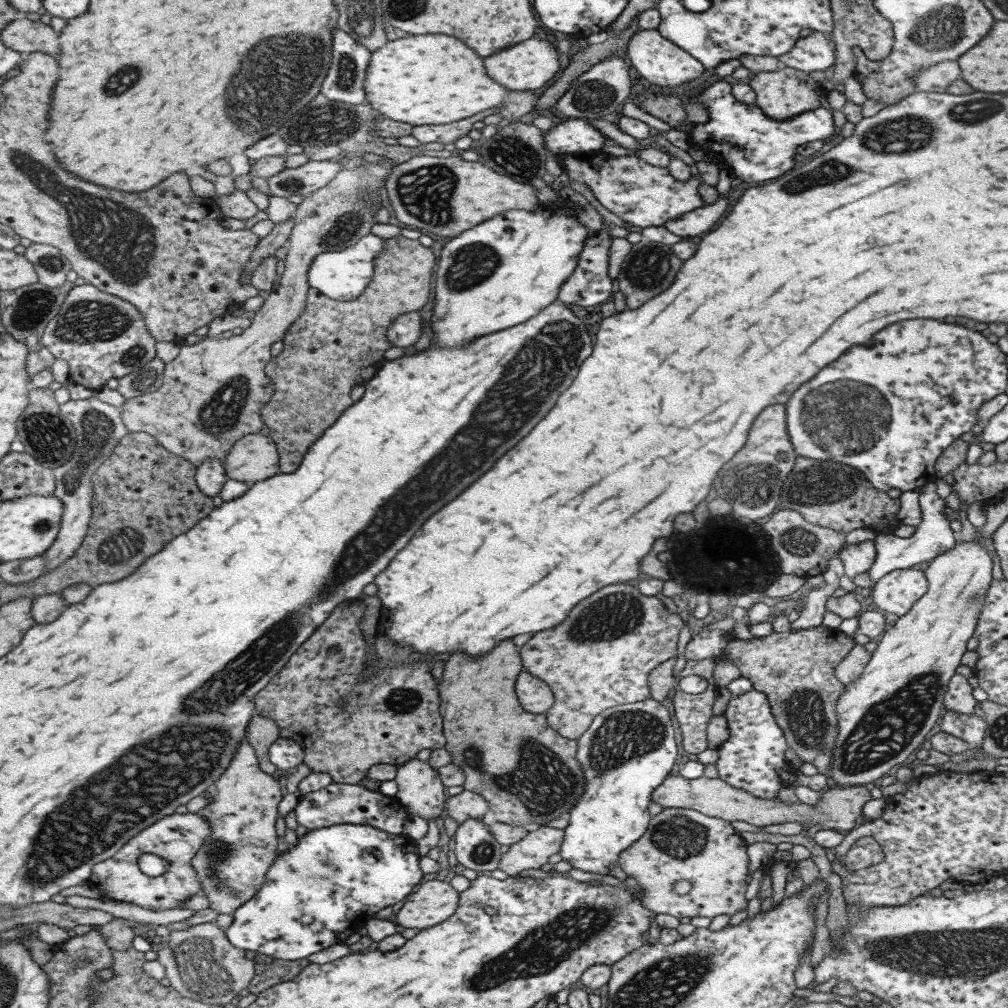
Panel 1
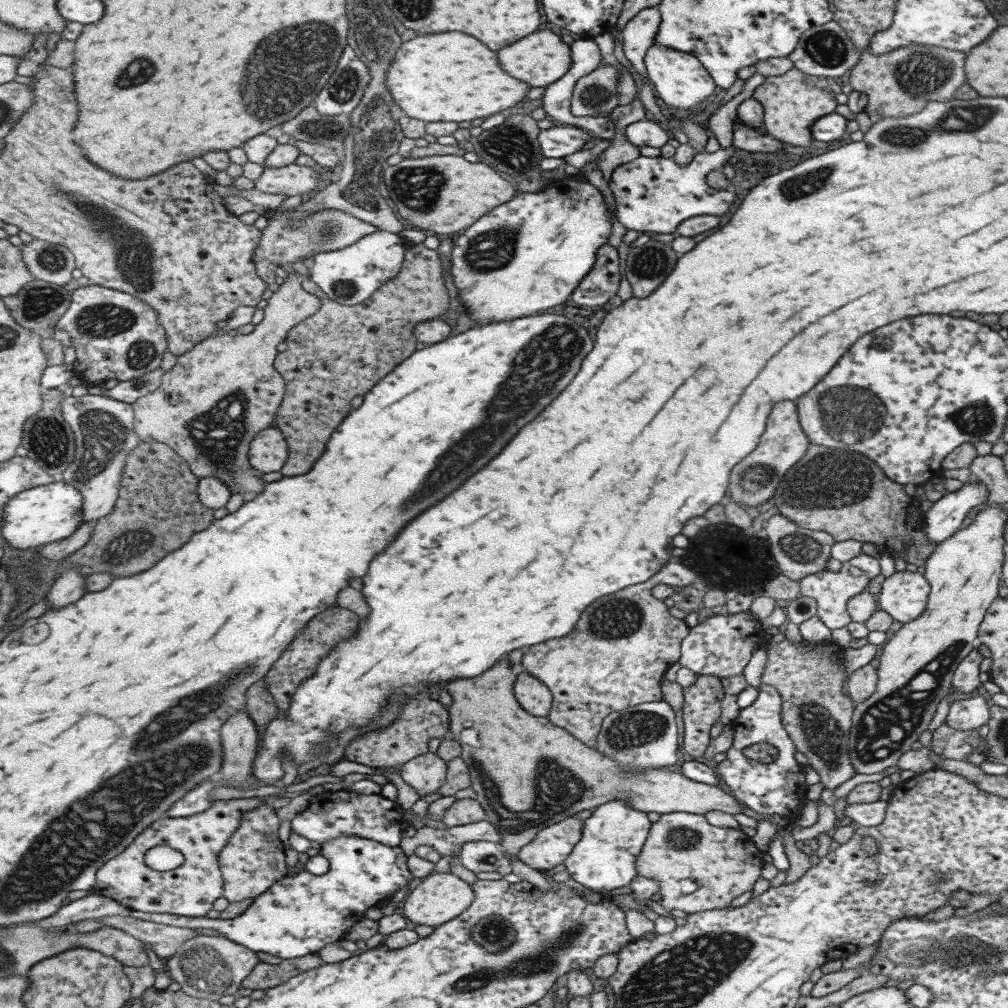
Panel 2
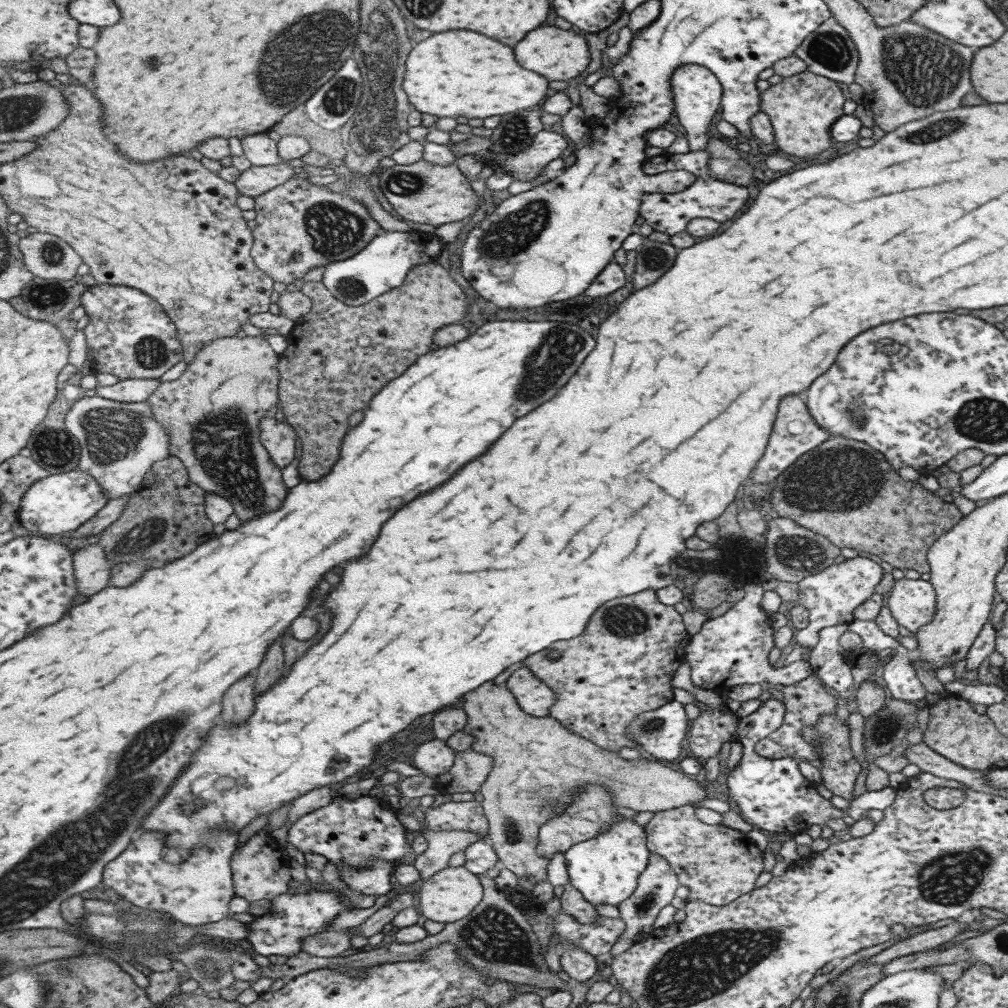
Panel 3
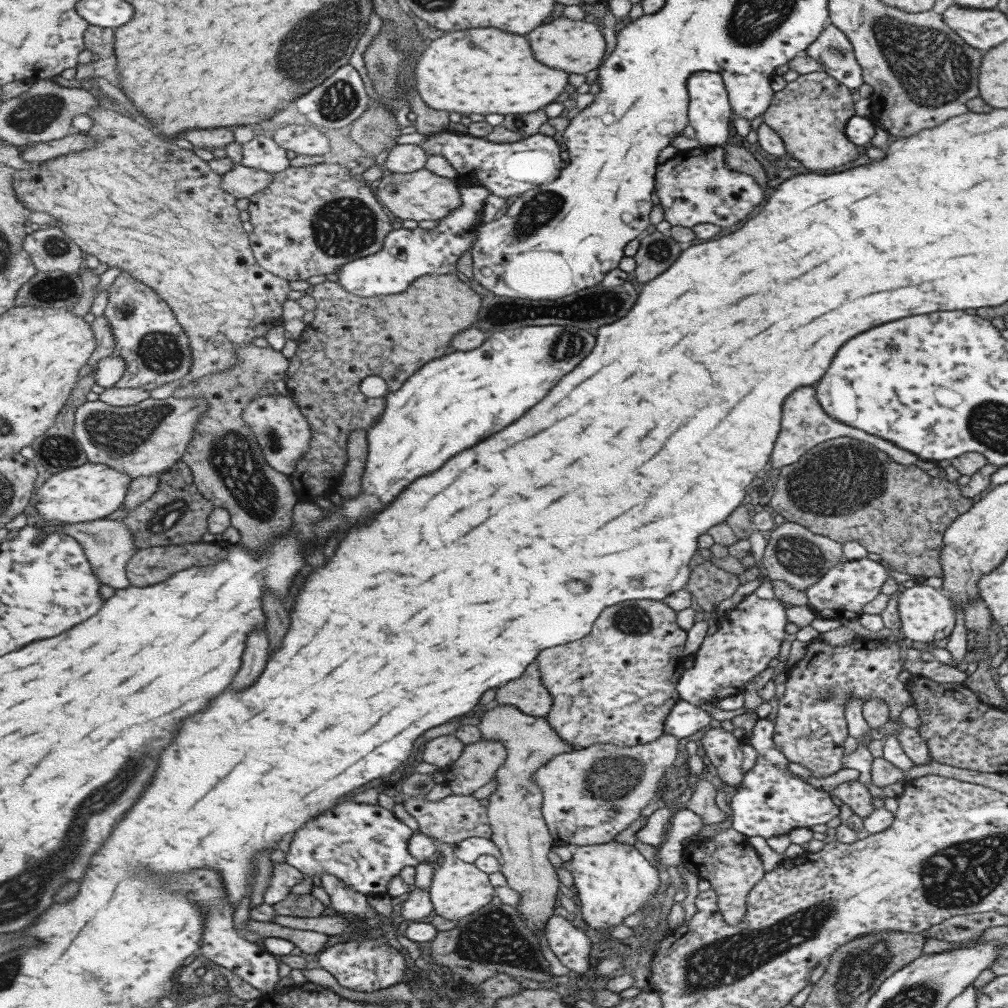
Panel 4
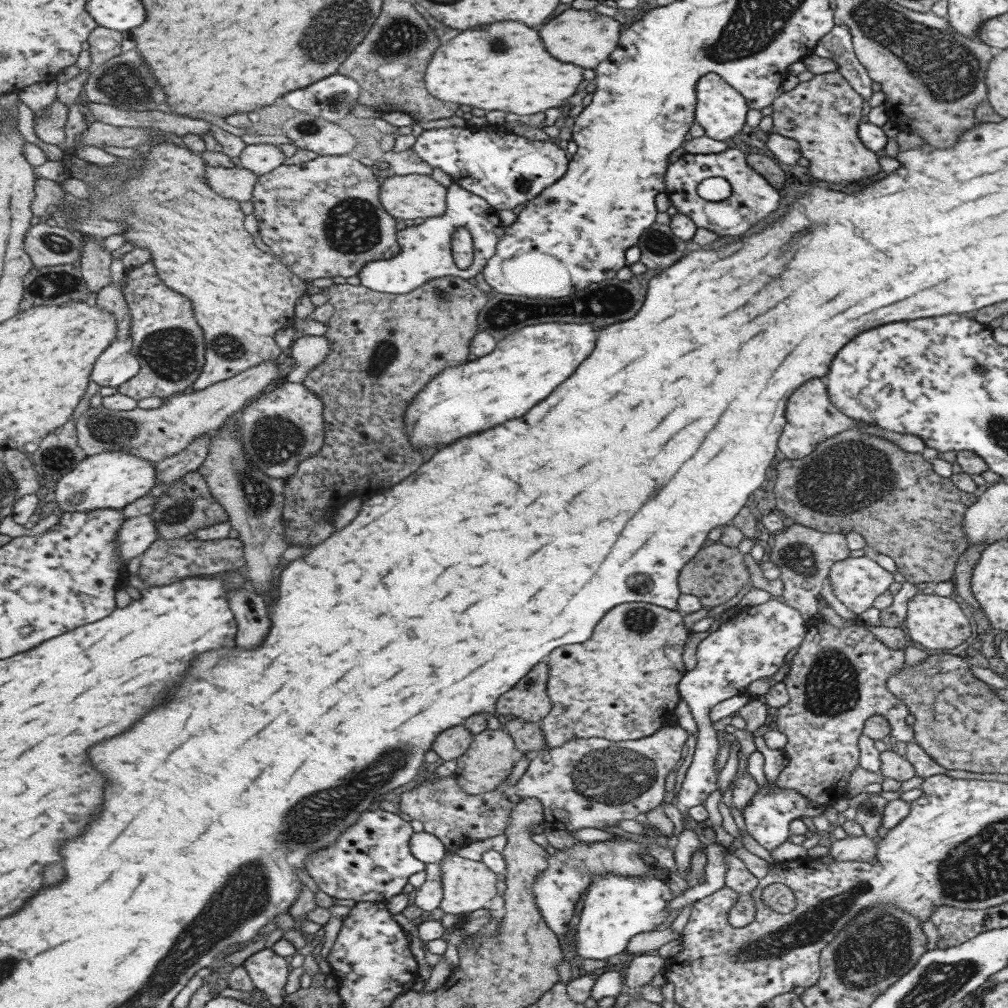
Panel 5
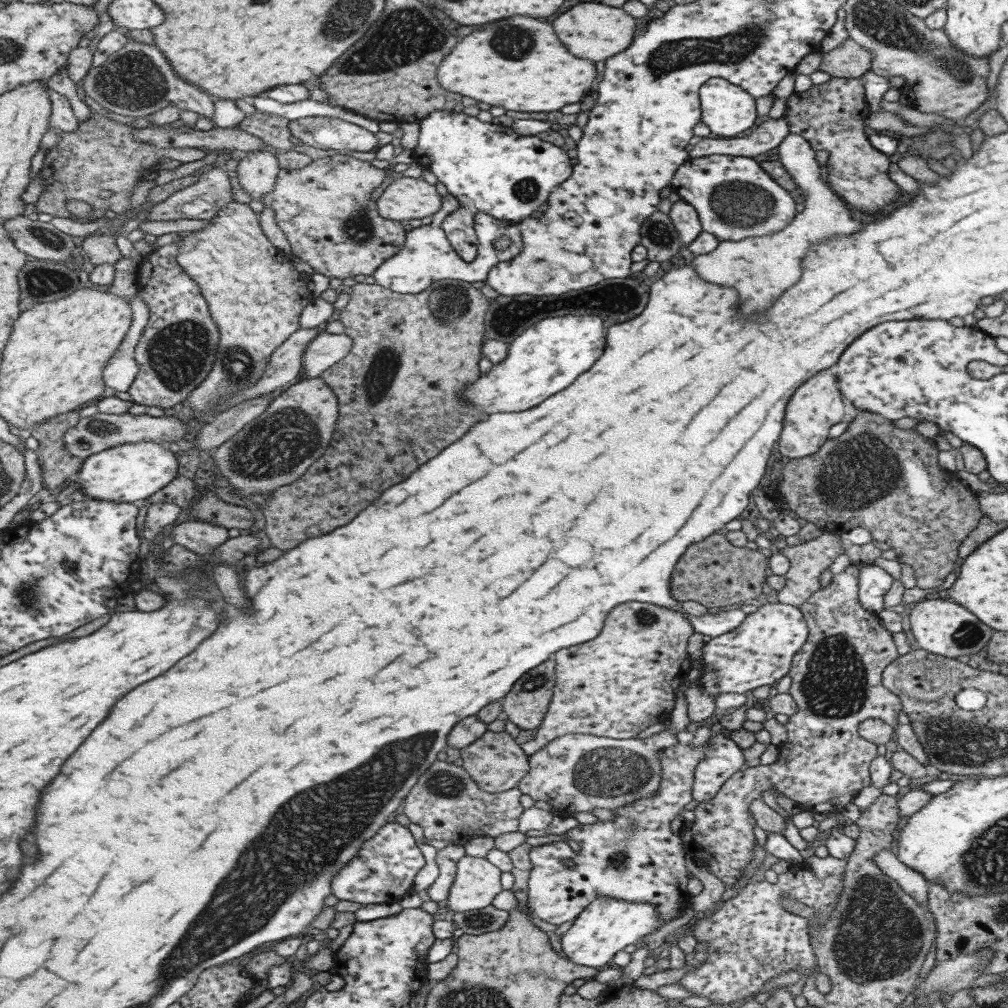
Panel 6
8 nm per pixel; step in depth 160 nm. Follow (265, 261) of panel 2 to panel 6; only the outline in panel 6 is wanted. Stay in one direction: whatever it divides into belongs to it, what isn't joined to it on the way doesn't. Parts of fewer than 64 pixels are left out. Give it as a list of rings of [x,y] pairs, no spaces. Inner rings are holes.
[[[334,153],[332,156],[311,159],[309,164],[298,169],[280,168],[273,188],[269,193],[259,196],[259,200],[265,208],[273,210],[275,224],[289,244],[289,254],[305,261],[314,273],[340,279],[357,274],[369,276],[401,248],[406,233],[399,221],[387,221],[378,213],[374,202],[370,201],[369,194],[373,194],[373,190],[377,190],[377,186],[389,174],[389,170],[377,169],[369,161]]]

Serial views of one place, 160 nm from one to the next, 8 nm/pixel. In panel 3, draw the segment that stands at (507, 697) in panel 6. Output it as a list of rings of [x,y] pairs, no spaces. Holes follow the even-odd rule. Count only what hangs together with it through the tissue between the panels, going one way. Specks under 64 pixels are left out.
[[[519,667],[519,670],[515,670],[507,678],[505,686],[525,714],[532,717],[548,715],[549,707],[554,703],[554,694],[544,682],[535,678],[530,670]]]

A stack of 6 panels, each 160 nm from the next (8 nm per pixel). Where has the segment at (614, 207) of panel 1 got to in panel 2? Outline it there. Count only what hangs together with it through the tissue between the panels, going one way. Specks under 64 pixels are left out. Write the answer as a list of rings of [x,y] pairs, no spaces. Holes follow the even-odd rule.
[[[732,146],[711,153],[695,152],[693,158],[685,166],[679,166],[671,157],[637,158],[619,165],[611,172],[608,187],[615,202],[617,222],[626,230],[636,230],[638,233],[652,232],[671,234],[676,232],[676,226],[682,220],[692,216],[721,216],[731,208],[733,190],[715,190],[705,183],[705,175],[729,160],[736,154]]]

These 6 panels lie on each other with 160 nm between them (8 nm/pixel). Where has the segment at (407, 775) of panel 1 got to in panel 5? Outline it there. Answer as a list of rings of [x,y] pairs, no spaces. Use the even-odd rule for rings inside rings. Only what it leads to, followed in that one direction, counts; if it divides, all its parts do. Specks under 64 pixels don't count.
[[[462,724],[455,725],[438,734],[433,739],[430,749],[443,761],[453,760],[467,750],[472,736]]]

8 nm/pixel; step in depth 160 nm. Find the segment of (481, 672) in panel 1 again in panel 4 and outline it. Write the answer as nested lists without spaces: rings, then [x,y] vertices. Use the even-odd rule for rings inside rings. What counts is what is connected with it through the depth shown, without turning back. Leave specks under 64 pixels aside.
[[[492,702],[477,708],[477,728],[484,740],[500,741],[506,757],[492,780],[495,790],[487,796],[487,822],[491,828],[490,840],[501,854],[500,872],[506,878],[506,886],[519,895],[515,910],[519,916],[535,929],[544,928],[558,904],[557,896],[562,891],[556,870],[547,859],[547,852],[553,841],[541,815],[541,790],[533,784],[533,773],[557,754],[563,754],[577,747],[562,741],[544,717],[523,714],[513,705]]]

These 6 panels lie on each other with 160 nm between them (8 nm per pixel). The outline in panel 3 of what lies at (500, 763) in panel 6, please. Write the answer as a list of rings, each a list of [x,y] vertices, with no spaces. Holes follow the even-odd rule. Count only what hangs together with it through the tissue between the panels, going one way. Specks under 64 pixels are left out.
[[[473,750],[455,753],[449,770],[434,778],[434,782],[439,792],[444,794],[474,793],[480,789],[489,774],[491,763],[488,756]]]

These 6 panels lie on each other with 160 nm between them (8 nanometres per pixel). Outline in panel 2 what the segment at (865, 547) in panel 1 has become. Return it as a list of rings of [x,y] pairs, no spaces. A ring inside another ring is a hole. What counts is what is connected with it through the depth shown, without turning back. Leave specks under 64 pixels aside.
[[[859,553],[857,556],[841,563],[839,572],[833,573],[823,570],[816,574],[811,574],[800,578],[799,596],[809,596],[816,602],[816,617],[832,632],[836,634],[844,633],[844,628],[849,624],[850,618],[845,610],[845,602],[851,596],[863,592],[867,582],[874,576],[880,574],[878,560],[873,556]]]

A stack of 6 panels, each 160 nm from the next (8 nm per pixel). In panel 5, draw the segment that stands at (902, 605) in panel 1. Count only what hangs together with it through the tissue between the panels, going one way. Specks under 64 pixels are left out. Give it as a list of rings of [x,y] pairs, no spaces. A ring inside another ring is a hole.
[[[915,593],[906,604],[906,617],[903,624],[907,638],[927,649],[939,650],[955,648],[963,641],[971,641],[975,634],[973,625],[959,608],[959,604],[950,597],[932,594]]]

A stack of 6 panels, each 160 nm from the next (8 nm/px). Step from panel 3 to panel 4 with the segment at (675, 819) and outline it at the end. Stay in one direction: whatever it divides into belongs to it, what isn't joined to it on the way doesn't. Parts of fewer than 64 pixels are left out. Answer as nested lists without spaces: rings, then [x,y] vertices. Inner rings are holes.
[[[732,828],[721,830],[709,839],[698,838],[683,848],[682,864],[701,880],[707,880],[710,889],[716,894],[717,907],[725,924],[737,926],[746,917],[745,899],[764,875],[755,850],[748,844],[748,838]]]

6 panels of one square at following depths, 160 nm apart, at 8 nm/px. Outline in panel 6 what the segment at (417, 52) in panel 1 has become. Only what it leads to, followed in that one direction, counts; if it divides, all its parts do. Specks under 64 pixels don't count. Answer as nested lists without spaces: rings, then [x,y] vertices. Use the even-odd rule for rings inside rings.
[[[513,16],[485,24],[469,36],[463,36],[457,46],[453,46],[451,52],[437,65],[435,77],[441,89],[473,98],[477,102],[485,102],[489,106],[501,106],[515,112],[551,112],[559,110],[565,104],[579,102],[593,90],[593,78],[597,74],[593,65],[594,62],[584,58],[573,58],[555,38],[549,24],[535,18]]]

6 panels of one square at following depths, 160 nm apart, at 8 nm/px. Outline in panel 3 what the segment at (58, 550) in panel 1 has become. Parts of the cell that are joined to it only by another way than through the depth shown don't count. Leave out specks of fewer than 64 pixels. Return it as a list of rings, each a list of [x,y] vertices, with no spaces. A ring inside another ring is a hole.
[[[97,394],[81,396],[72,402],[71,410],[66,416],[66,426],[80,441],[82,448],[77,469],[92,474],[110,500],[135,493],[151,466],[170,454],[169,430],[152,418],[148,402],[117,402]]]

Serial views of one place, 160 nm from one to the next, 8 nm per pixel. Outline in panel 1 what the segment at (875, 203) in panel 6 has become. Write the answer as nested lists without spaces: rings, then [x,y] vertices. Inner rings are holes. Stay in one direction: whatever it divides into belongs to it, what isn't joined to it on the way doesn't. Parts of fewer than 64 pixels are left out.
[[[781,65],[780,68],[771,72],[761,71],[755,73],[748,82],[748,86],[755,94],[754,104],[762,110],[766,117],[771,117],[778,121],[819,107],[821,92],[819,92],[818,85],[803,71]]]

